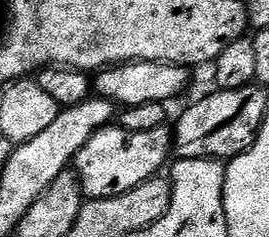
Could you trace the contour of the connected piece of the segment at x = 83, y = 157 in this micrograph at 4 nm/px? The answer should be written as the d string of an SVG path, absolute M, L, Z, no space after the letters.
M108 125L93 133L93 137L89 137L85 145L81 145L73 170L88 200L112 199L156 178L162 172L159 170L168 166L172 155L173 131L170 126L149 129L146 133L133 133L118 125Z

